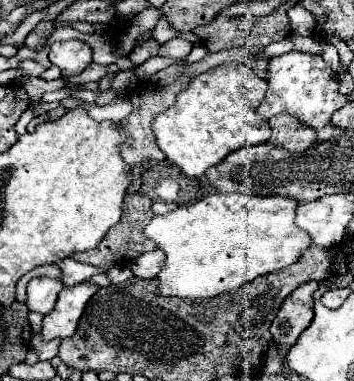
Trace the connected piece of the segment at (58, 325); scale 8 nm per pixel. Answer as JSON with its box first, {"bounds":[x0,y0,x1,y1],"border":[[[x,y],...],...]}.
{"bounds":[42,282,100,340],"border":[[[80,282],[74,286],[64,286],[56,308],[44,316],[44,324],[42,324],[42,338],[44,340],[52,340],[52,338],[68,338],[76,332],[78,320],[84,312],[84,306],[88,304],[88,300],[96,294],[100,286],[96,286],[94,282]]]}

